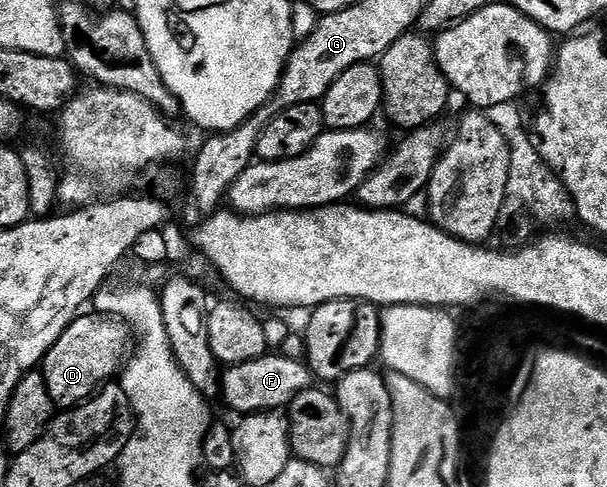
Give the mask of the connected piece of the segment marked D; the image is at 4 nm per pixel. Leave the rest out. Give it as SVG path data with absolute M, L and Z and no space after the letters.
M94 310L88 312L88 316L80 314L75 317L73 323L61 334L61 338L53 342L41 365L43 377L49 386L51 401L60 409L67 408L63 410L82 405L100 391L99 384L106 385L111 382L106 380L111 380L114 376L116 379L122 373L133 348L133 333L124 320L119 320L116 316L104 316L102 312Z

